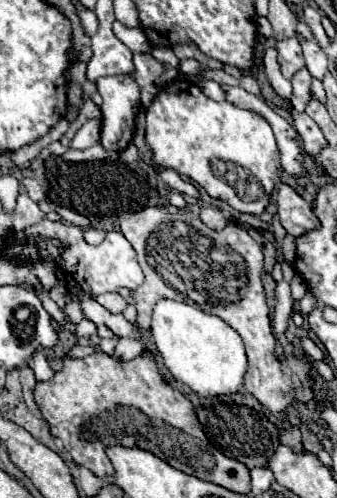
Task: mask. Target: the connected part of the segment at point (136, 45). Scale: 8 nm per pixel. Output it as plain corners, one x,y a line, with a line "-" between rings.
115,20
113,22
113,34
115,34
125,46
129,46
133,52
149,52
149,50
151,50
151,44
149,44
149,40
145,38
145,34
143,34
141,28
127,28
127,26
123,26
121,22

